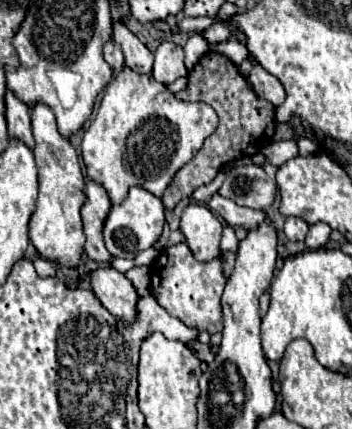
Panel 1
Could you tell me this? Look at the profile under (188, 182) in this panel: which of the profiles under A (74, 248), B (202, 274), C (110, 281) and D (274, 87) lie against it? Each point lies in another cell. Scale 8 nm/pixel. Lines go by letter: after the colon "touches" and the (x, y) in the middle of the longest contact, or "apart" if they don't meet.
A: apart
B: apart
C: apart
D: touches (257, 94)

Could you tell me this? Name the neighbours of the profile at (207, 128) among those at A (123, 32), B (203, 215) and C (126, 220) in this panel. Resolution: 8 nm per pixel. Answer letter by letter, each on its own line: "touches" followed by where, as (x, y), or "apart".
A: touches (137, 70)
B: apart
C: touches (141, 188)

